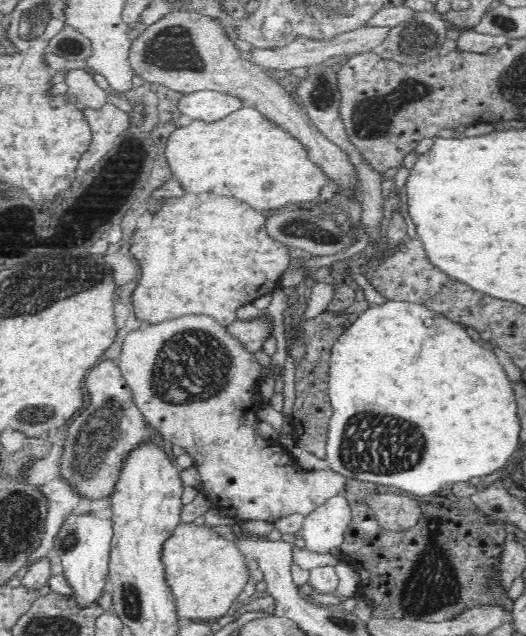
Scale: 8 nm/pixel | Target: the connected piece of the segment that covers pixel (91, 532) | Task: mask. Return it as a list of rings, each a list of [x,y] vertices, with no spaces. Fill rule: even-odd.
[[[72,509],[62,517],[62,525],[52,537],[52,545],[58,549],[62,569],[74,587],[78,603],[84,606],[96,603],[104,587],[108,586],[108,543],[112,537],[112,521],[100,515],[96,509]]]

